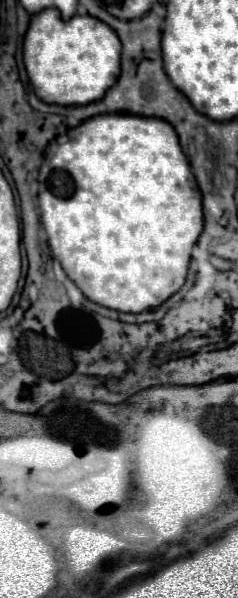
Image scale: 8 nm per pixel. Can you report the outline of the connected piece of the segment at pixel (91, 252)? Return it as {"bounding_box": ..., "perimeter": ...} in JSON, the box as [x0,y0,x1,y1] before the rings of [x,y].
{"bounding_box":[38,114,202,312],"perimeter":[[[98,114],[82,122],[80,126],[72,128],[68,134],[58,136],[46,154],[46,162],[40,168],[40,188],[38,188],[38,200],[40,200],[40,220],[48,234],[48,244],[52,250],[52,256],[62,264],[68,278],[82,290],[86,298],[92,302],[118,310],[118,312],[146,312],[154,306],[160,306],[166,298],[170,298],[174,292],[178,292],[186,280],[188,264],[190,264],[190,252],[196,244],[200,232],[202,232],[202,194],[198,190],[196,178],[190,170],[190,164],[180,148],[178,134],[166,120],[160,118],[142,118],[132,114]]]}

